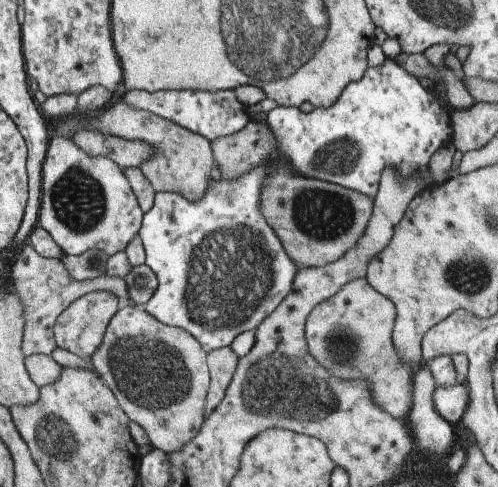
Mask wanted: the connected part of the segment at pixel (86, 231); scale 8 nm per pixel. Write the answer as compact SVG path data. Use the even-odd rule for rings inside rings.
M57 134L51 137L42 165L41 189L37 225L51 234L66 255L81 255L87 250L98 249L112 256L125 251L130 240L139 234L144 212L123 170L108 157L88 156L72 139Z

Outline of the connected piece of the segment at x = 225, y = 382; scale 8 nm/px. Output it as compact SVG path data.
M229 346L207 354L211 381L205 402L204 420L222 402L226 389L234 376L238 359L237 354L234 354Z

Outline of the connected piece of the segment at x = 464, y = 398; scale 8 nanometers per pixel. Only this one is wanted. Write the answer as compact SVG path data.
M456 383L451 387L435 387L433 405L440 416L450 424L458 424L469 403L466 383Z

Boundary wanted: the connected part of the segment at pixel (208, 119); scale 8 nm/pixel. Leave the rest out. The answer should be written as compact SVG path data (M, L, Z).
M134 89L126 92L122 100L136 110L145 110L179 124L181 127L207 138L210 142L215 138L225 137L242 130L250 120L246 106L236 99L234 90L212 92L182 89L149 93Z

